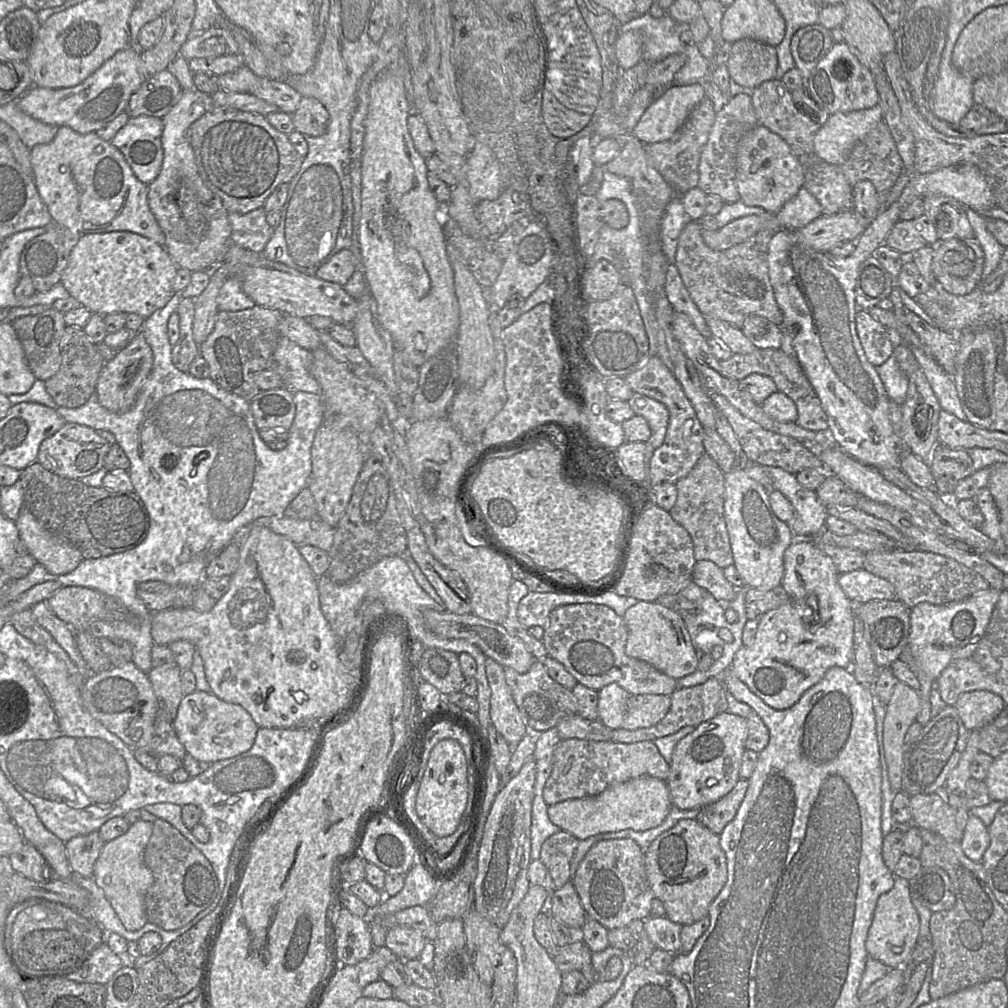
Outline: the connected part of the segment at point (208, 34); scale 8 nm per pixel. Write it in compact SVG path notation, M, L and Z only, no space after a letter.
M211 27L200 35L189 37L181 46L179 55L192 58L229 56L239 53L239 47L230 32Z

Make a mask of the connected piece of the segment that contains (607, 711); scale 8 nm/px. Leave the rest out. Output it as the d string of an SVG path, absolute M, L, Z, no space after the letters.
M617 683L598 690L598 719L610 729L621 728L629 696Z

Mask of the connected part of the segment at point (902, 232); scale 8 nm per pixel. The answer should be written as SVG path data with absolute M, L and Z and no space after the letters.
M923 214L916 219L899 220L884 243L903 255L909 256L920 248L935 247L939 242L935 226L929 216Z

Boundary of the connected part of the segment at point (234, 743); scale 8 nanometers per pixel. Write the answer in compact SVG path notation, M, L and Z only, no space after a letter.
M199 690L183 696L173 727L186 753L209 764L248 751L259 729L251 715L239 704L226 702L212 692Z

